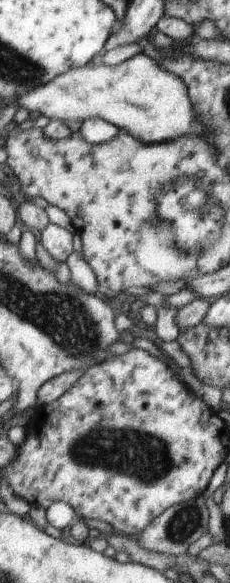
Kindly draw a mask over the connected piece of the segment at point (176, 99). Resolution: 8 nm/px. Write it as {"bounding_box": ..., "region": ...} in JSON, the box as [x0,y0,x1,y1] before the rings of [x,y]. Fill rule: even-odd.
{"bounding_box":[16,51,205,144],"region":[[[142,51],[115,66],[90,65],[67,71],[54,81],[20,96],[16,109],[20,107],[28,113],[37,111],[51,120],[100,118],[135,136],[143,144],[159,144],[184,135],[204,139],[205,133],[205,125],[196,123],[197,115],[186,84]]]}

